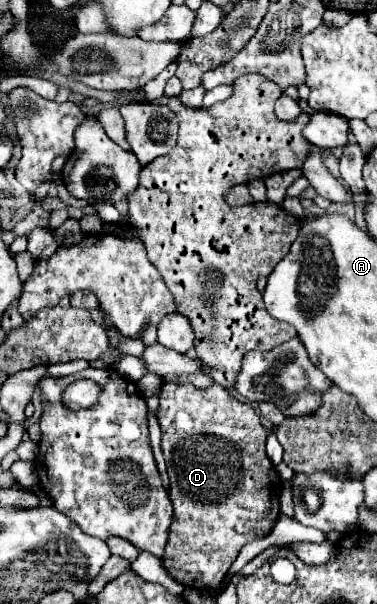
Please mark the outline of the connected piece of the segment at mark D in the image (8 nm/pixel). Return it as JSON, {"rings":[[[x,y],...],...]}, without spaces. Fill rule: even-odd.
{"rings":[[[168,382],[166,388],[160,390],[158,422],[170,476],[168,494],[174,506],[174,518],[164,550],[164,568],[176,582],[188,588],[218,588],[242,546],[264,538],[280,516],[282,480],[266,454],[266,430],[250,404],[240,402],[230,390],[224,390],[218,384],[200,390],[192,384]]]}

